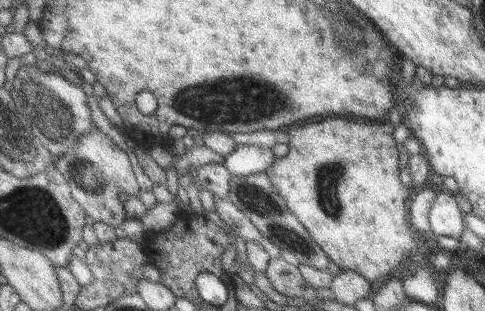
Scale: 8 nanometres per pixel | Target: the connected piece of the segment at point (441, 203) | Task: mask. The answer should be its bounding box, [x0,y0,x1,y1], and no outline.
[427,186,464,239]

